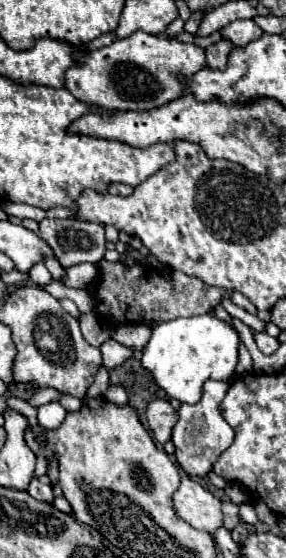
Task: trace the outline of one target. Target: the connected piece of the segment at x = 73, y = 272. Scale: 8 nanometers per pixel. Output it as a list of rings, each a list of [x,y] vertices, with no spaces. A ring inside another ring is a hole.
[[[82,263],[66,269],[66,279],[64,279],[66,287],[86,289],[86,287],[92,287],[92,283],[96,281],[98,281],[98,271],[92,263]]]

